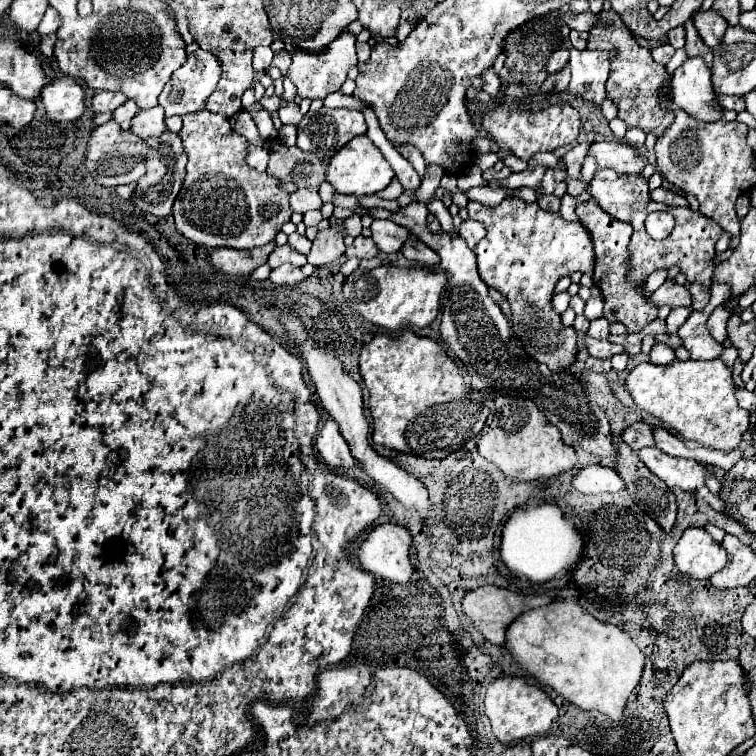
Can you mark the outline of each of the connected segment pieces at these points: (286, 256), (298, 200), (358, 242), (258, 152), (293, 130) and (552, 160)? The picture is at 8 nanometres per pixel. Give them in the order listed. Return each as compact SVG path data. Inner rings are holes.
M285 244L285 246L277 246L277 248L269 254L267 264L269 264L271 268L277 268L277 266L283 264L283 262L289 262L289 264L301 268L301 266L307 264L307 256L299 254L299 252L297 252L295 248L291 248L289 244Z
M301 188L295 194L291 194L291 208L295 212L305 214L307 210L321 210L321 206L323 206L321 196L313 188Z
M357 236L353 240L353 244L347 246L347 252L345 252L347 258L359 258L359 260L361 258L375 258L377 254L379 254L379 250L377 250L375 242L365 236Z
M249 144L247 146L247 156L245 156L247 164L251 168L255 168L257 172L265 172L267 170L267 162L269 162L269 152L263 148L263 146L255 146L255 144Z
M283 125L279 131L279 138L285 142L288 146L296 145L297 141L297 127L295 125Z
M541 152L541 154L537 154L537 156L531 158L531 164L529 166L543 164L547 168L555 168L555 166L559 166L559 162L561 162L561 158L557 156L557 152Z

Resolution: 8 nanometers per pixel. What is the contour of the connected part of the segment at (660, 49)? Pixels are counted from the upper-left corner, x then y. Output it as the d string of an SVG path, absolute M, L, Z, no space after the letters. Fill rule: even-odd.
M665 44L665 46L657 46L657 48L651 48L651 56L653 56L653 60L661 62L663 66L671 60L673 52L675 52L675 50L673 50L669 44Z

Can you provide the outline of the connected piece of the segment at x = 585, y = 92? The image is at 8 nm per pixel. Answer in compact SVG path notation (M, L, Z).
M559 26L559 28L569 46L569 64L571 64L569 90L587 102L601 106L601 102L607 96L605 82L609 78L609 52L575 50L569 39L570 28L567 26Z

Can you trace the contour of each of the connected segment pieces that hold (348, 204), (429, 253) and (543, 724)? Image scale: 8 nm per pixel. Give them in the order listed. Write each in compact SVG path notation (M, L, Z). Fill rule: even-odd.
M333 192L333 206L341 206L341 208L355 208L355 206L357 206L357 196L349 196L349 194Z
M409 232L409 240L401 248L401 254L409 262L419 264L419 266L435 266L435 264L439 264L439 256L431 248L427 248L413 232Z
M497 676L485 694L485 714L491 720L493 734L503 744L513 744L529 736L543 736L557 720L557 706L535 684L529 684L525 676Z

